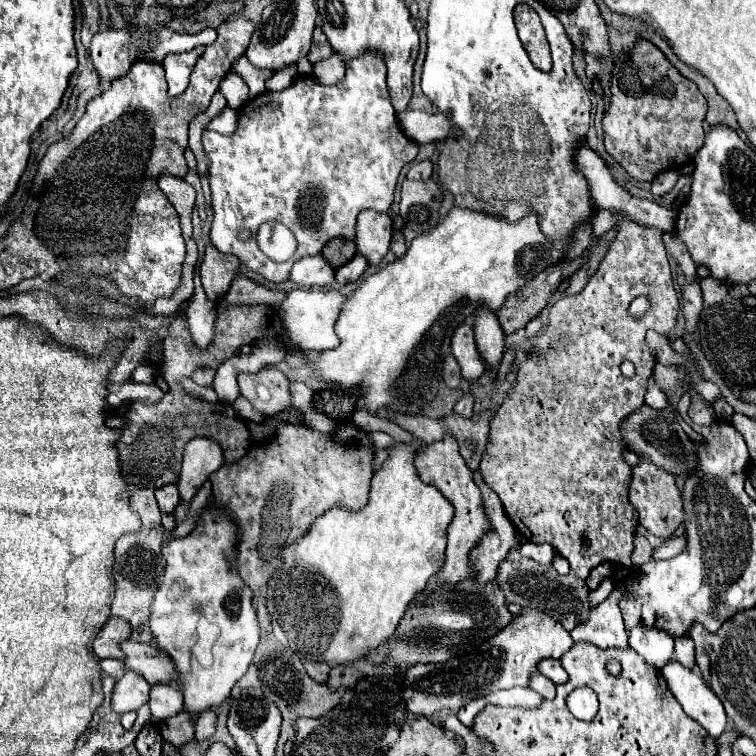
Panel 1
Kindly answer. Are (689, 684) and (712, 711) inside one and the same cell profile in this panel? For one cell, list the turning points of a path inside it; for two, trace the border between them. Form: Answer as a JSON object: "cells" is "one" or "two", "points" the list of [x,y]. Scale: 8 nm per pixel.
{"cells":"one","points":[[695,701]]}

